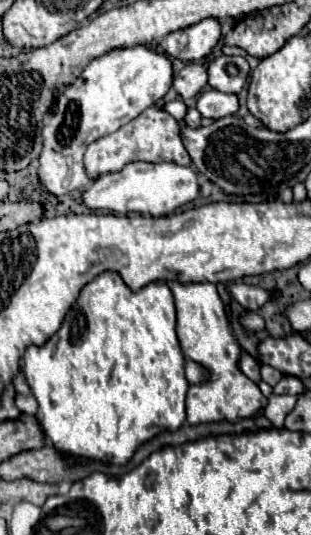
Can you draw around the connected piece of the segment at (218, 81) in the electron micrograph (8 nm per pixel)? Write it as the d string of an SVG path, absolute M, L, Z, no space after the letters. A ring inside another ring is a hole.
M220 55L208 63L208 83L226 93L240 93L248 81L248 61L240 55Z

